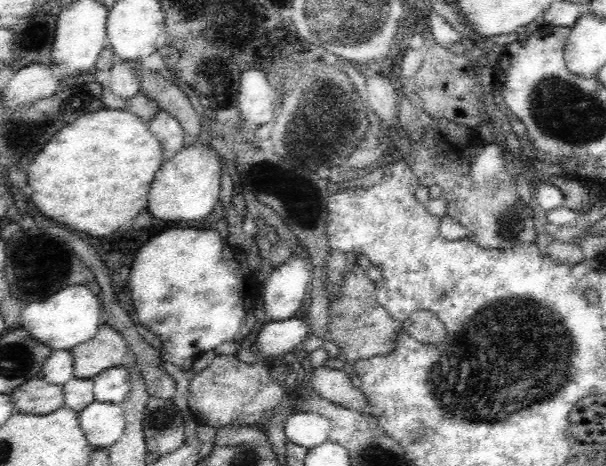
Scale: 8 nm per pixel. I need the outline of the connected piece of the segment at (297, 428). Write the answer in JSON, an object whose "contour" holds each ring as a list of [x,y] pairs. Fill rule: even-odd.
{"contour":[[[295,412],[285,420],[285,435],[290,442],[312,448],[328,438],[330,423],[321,414],[313,412]]]}

